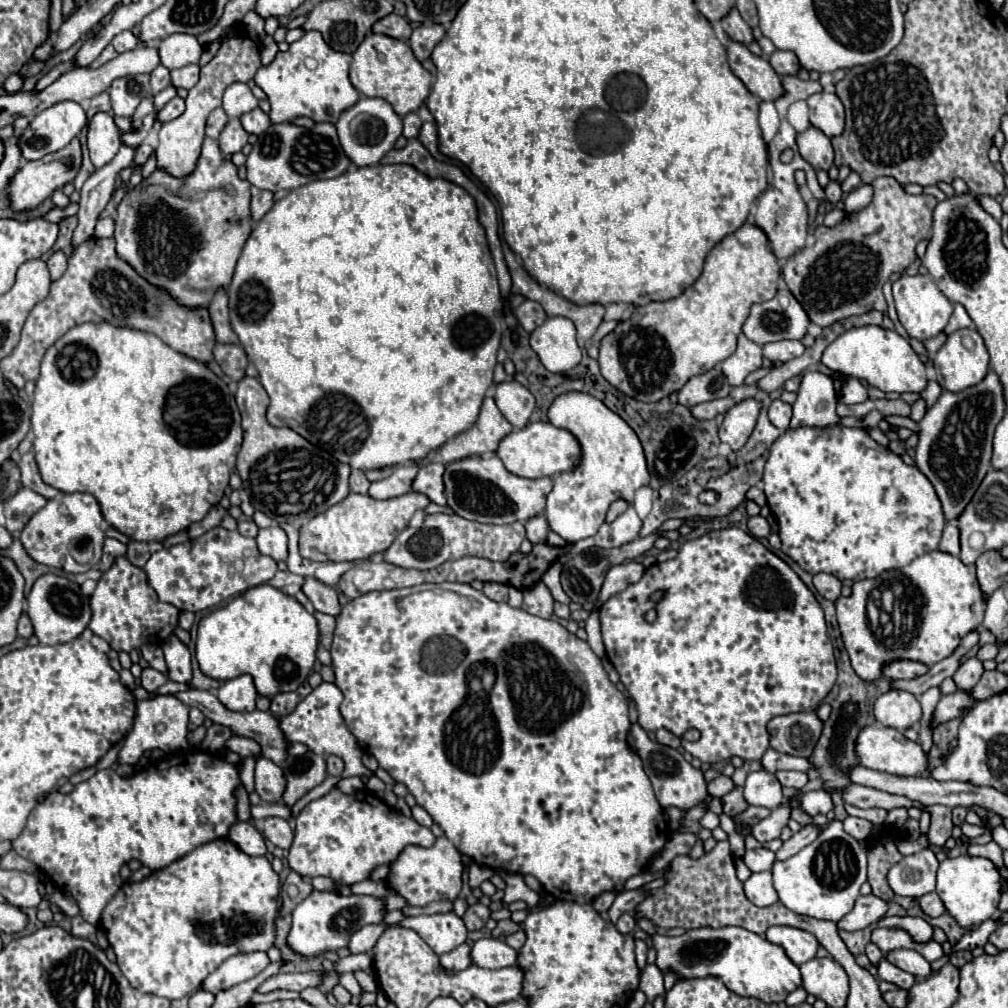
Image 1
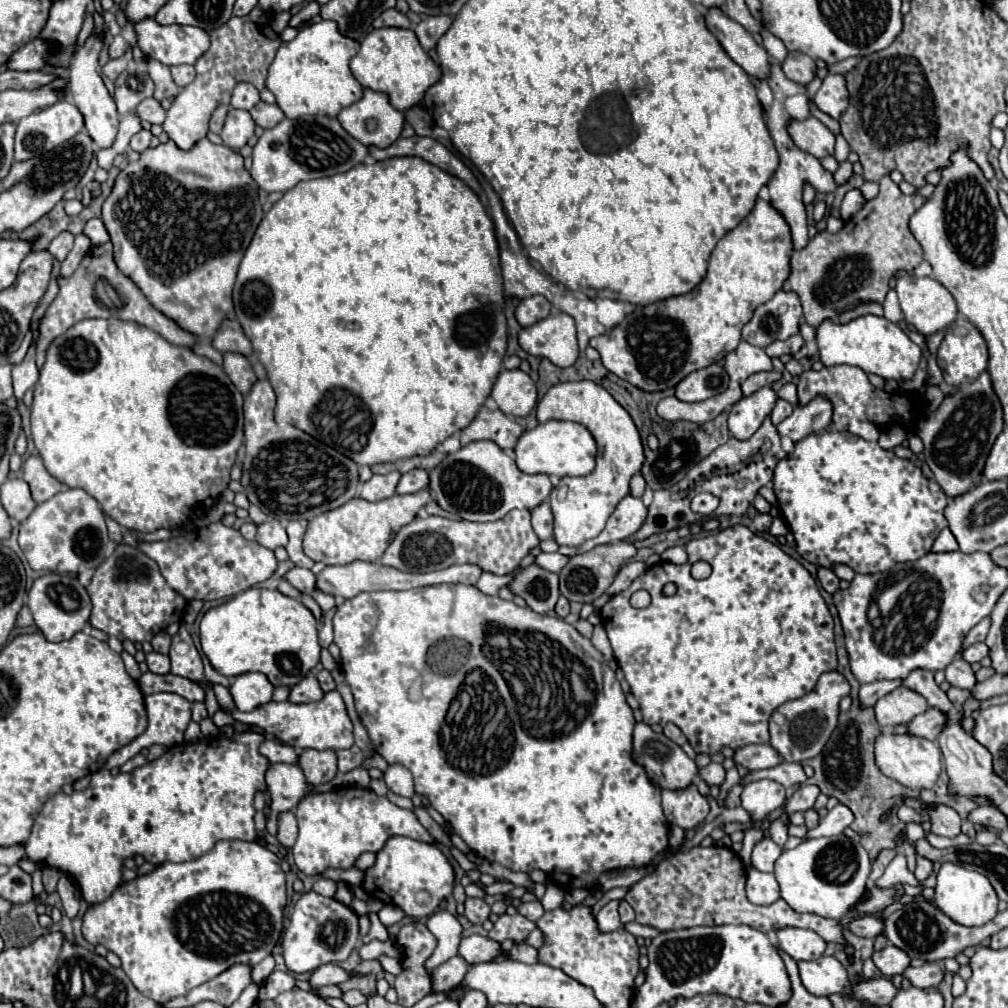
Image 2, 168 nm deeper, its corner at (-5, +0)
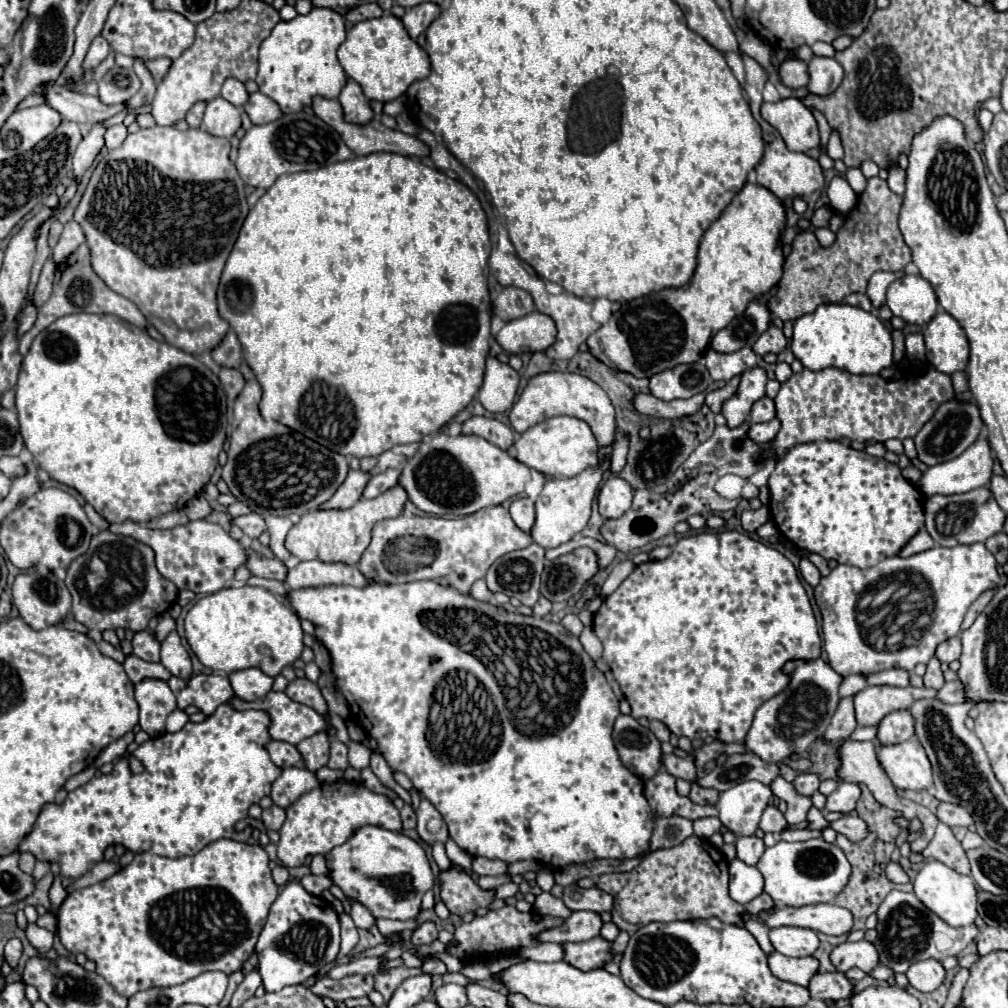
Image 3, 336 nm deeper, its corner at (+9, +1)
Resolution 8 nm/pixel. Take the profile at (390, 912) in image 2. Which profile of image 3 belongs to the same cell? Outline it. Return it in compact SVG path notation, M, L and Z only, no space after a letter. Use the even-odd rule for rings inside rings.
M352 904L350 916L358 928L372 928L374 926L374 916L362 904Z

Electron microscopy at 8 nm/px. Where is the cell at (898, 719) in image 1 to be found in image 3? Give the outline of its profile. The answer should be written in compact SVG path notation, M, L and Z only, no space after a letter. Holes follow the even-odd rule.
M868 686L854 696L858 726L876 726L886 714L894 710L906 710L914 700L924 698L922 688L906 686Z

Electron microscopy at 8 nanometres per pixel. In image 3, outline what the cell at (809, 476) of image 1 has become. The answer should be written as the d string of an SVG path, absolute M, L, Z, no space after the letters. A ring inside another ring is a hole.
M822 440L794 446L782 460L778 460L770 480L770 514L778 530L798 548L816 552L826 560L868 568L886 556L894 556L900 548L924 528L924 512L918 488L914 488L896 464L884 458L868 456L846 446L840 440Z

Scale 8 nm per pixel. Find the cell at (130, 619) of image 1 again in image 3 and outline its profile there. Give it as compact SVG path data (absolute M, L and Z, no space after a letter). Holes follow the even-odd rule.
M102 530L90 542L90 548L84 556L78 556L66 572L66 588L72 594L72 614L86 628L96 630L116 630L130 628L140 632L148 628L150 618L166 612L176 596L178 588L160 576L154 552L146 544L132 540L130 536L112 534Z

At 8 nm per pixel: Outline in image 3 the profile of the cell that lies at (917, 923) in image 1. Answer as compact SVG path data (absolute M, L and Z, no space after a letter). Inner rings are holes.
M892 890L884 902L878 908L878 938L874 942L880 964L888 966L894 970L894 974L906 972L914 962L926 960L926 958L936 958L944 960L948 956L960 954L978 934L978 928L966 926L966 928L952 928L944 920L940 920L934 912L930 912L916 896L914 892L900 892Z

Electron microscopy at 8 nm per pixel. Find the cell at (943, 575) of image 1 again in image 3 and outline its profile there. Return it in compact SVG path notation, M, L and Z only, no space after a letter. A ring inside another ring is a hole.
M980 542L976 544L958 544L954 548L930 548L920 554L900 558L884 558L880 564L872 568L856 568L838 564L832 572L820 578L820 584L814 588L814 600L822 614L822 634L824 634L824 650L828 654L830 666L842 674L874 674L888 668L902 668L912 672L916 664L928 664L934 656L934 650L940 642L956 636L960 632L960 624L966 616L970 604L988 588L996 588L1000 584L1000 574L996 570L996 558L988 548ZM902 570L914 570L922 574L932 590L934 610L930 614L922 612L918 616L910 616L910 608L902 608L902 616L894 616L894 624L870 624L860 630L856 622L856 604L866 590L866 580L882 580Z

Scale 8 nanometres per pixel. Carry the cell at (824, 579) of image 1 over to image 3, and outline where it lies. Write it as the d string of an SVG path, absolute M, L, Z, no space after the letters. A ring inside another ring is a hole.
M802 558L802 560L800 560L800 574L802 574L802 578L804 578L810 586L816 586L816 584L820 582L820 572L818 572L818 568L816 568L808 558Z

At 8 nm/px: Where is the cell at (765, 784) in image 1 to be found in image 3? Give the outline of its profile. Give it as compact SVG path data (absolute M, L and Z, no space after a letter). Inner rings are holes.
M756 780L740 782L718 798L720 822L736 836L754 836L760 816L772 798L772 790Z

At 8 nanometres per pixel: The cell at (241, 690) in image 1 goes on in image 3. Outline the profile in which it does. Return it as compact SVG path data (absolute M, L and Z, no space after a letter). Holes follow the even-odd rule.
M246 668L228 674L234 694L242 700L258 700L272 690L274 678L264 674L260 668Z

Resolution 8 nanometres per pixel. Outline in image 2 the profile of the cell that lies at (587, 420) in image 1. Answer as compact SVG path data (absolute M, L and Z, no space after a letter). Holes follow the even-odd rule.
M592 381L558 383L548 389L548 393L538 401L536 417L540 423L546 421L574 421L584 425L598 445L596 469L586 477L562 477L560 483L550 493L550 505L554 513L554 539L558 545L576 547L586 539L596 537L610 513L622 497L628 495L628 483L632 475L640 473L644 461L644 447L640 433L624 407L620 407L614 397L600 385Z

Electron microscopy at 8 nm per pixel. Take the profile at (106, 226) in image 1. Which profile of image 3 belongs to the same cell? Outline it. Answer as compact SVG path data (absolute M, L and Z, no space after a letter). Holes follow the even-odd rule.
M70 220L70 222L64 226L64 232L62 232L58 244L52 248L52 260L54 260L56 264L64 262L64 260L66 260L80 244L84 244L84 242L86 242L86 238L84 238L84 232L82 232L80 224L74 222L74 220Z

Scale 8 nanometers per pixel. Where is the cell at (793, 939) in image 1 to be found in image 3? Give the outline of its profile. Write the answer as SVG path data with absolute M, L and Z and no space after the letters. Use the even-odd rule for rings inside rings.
M782 926L770 930L770 942L774 950L778 950L784 956L812 956L818 948L818 936L816 932L808 928L792 928Z

